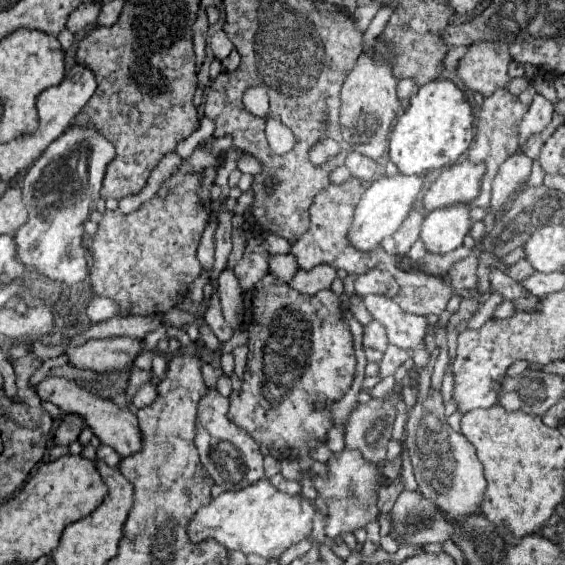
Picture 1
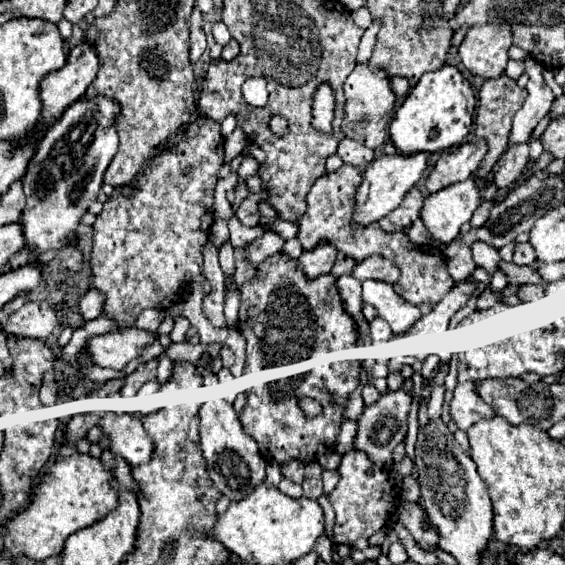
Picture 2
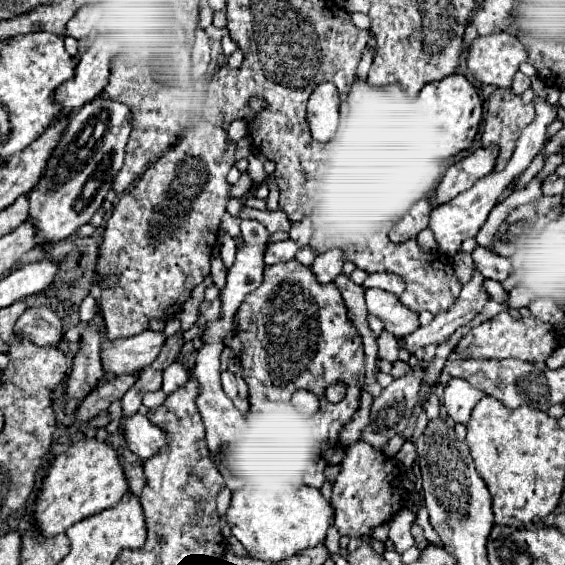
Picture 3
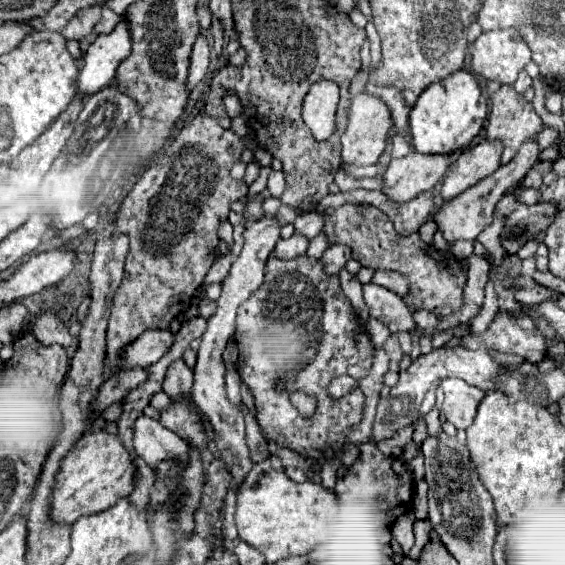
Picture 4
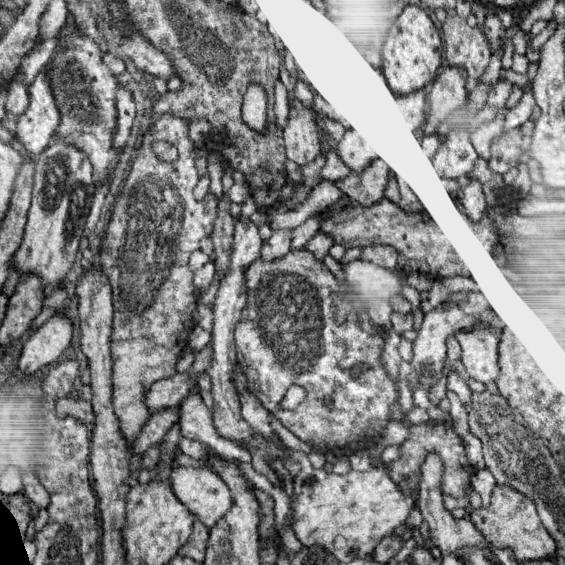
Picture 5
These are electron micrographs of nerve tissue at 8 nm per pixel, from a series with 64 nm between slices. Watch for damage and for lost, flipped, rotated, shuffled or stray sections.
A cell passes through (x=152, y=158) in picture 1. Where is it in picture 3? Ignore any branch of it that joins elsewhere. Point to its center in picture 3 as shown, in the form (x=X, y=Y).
(x=153, y=75)

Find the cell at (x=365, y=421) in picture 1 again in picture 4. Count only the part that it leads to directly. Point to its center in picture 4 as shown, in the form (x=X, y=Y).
(x=521, y=383)

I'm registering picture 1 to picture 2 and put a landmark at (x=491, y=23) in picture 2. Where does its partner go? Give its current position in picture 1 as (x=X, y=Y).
(x=495, y=37)

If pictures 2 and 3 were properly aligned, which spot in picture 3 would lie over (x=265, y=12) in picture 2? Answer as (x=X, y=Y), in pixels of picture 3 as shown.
(x=267, y=20)

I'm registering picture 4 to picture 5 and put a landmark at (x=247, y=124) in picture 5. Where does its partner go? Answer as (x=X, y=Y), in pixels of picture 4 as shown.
(x=307, y=117)

